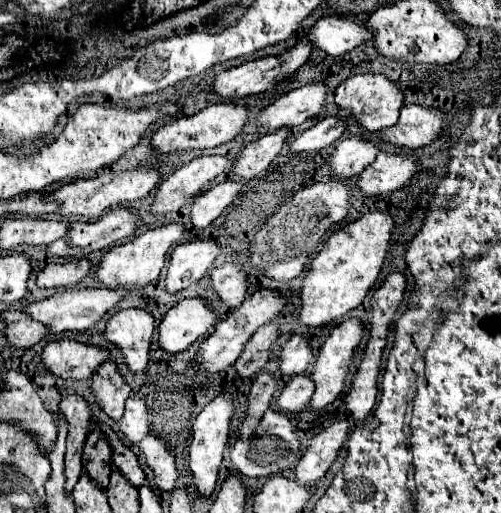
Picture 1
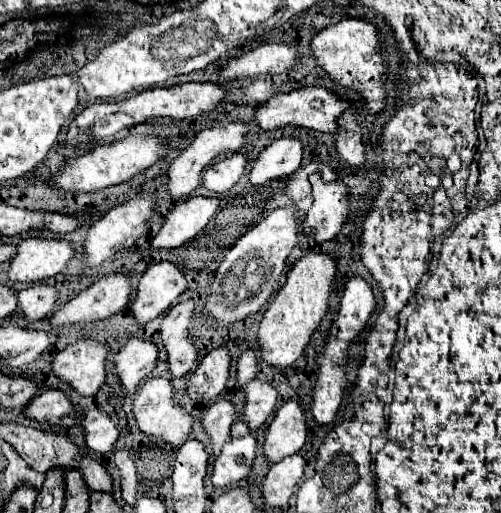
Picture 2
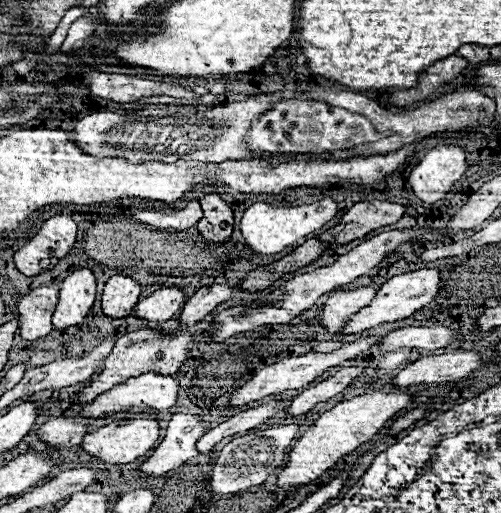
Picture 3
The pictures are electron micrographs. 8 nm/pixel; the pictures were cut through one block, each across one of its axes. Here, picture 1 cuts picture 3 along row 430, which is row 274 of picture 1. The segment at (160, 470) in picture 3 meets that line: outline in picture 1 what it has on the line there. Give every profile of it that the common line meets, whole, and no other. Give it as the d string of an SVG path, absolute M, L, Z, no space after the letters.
M198 240L176 246L170 256L166 274L166 292L178 294L180 290L202 280L218 256L218 244L214 240Z

